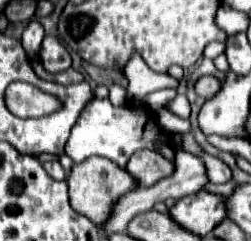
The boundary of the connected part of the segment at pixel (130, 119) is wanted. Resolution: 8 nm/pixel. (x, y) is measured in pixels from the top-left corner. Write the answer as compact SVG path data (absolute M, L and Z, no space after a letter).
M94 98L86 110L82 112L82 116L78 118L76 126L72 128L72 134L68 138L66 144L66 154L74 160L74 162L82 162L90 156L102 156L112 160L118 166L126 166L128 158L136 152L136 150L154 150L158 152L160 144L168 144L172 146L174 134L170 134L168 130L164 130L156 118L156 114L148 108L140 108L134 104L122 104L122 106L114 106L108 98L106 100L98 100Z

